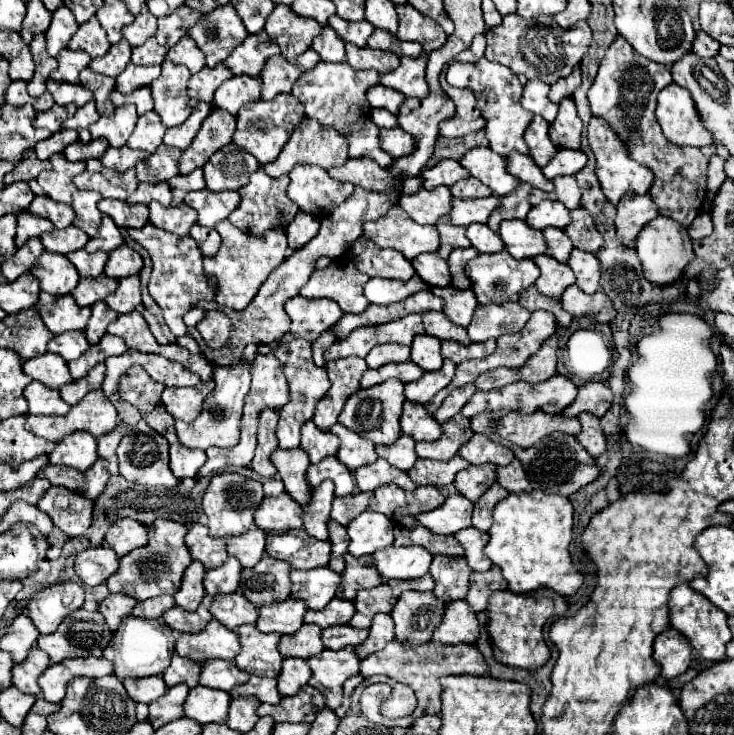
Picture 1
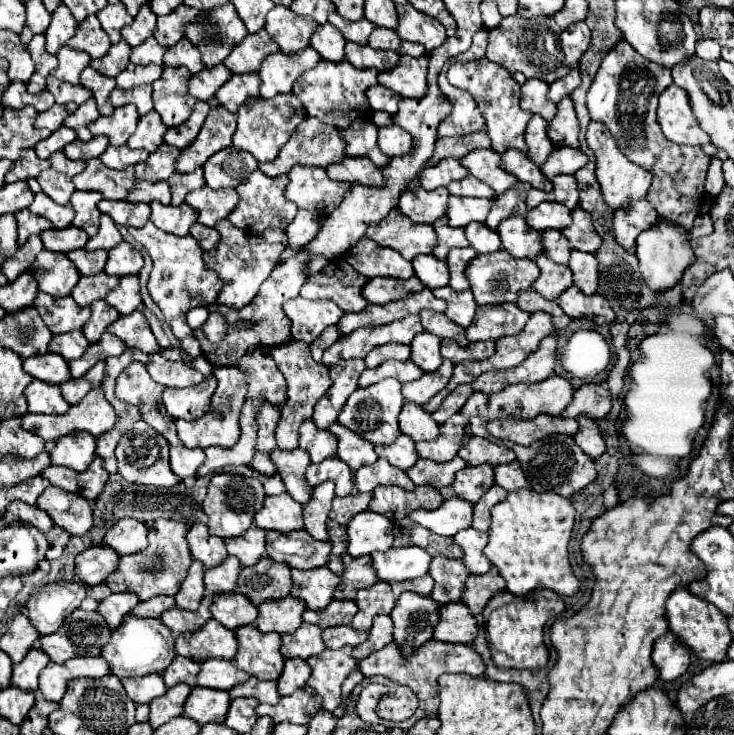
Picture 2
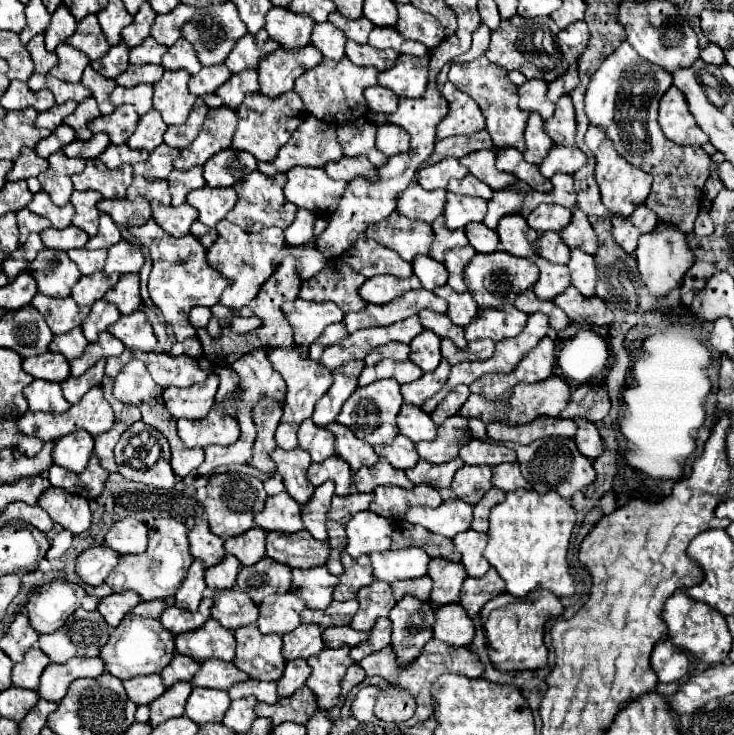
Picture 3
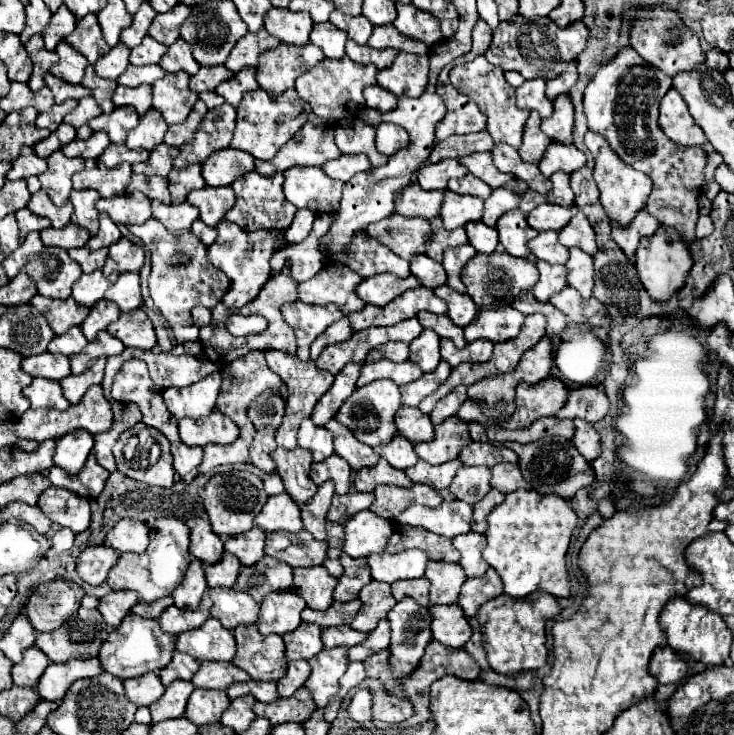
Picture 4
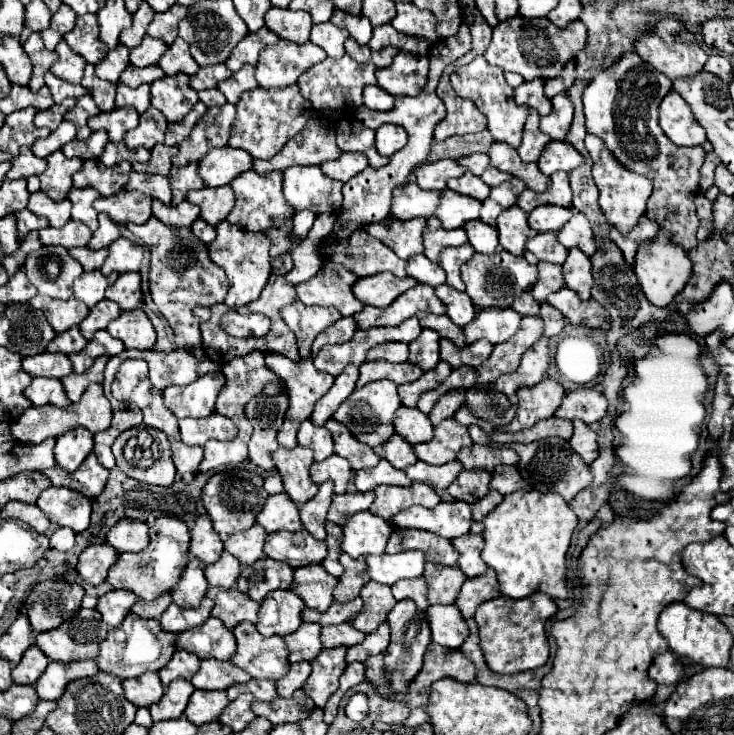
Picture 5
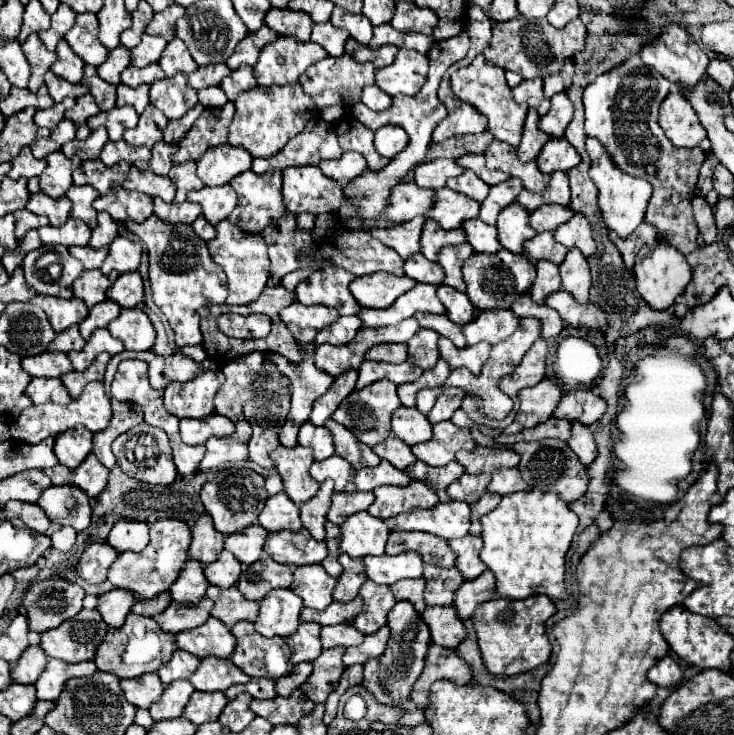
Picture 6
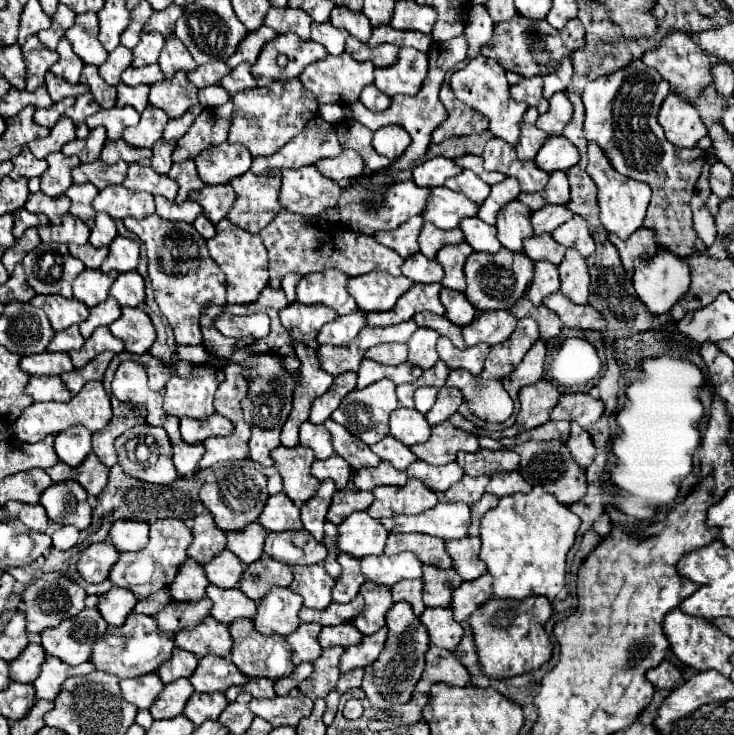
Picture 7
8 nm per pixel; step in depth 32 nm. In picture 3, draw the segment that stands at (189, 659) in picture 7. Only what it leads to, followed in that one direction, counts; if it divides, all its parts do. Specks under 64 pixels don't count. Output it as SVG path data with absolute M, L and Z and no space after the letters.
M176 654L172 658L172 664L168 664L168 668L164 668L164 672L160 672L160 678L166 686L170 686L178 680L190 682L194 678L196 670L200 670L200 664L196 660L192 660L190 656L184 656L184 654Z

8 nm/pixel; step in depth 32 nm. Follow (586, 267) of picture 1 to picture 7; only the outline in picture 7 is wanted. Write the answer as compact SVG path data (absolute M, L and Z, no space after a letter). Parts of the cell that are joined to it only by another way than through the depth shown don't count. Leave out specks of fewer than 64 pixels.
M576 248L566 250L564 262L558 266L558 270L560 270L560 292L564 292L564 296L568 296L574 304L586 304L590 276L586 260L576 252Z

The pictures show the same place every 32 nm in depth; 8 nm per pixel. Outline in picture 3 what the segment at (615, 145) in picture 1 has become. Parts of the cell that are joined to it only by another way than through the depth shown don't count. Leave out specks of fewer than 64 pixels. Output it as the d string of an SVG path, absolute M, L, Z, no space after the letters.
M590 126L586 132L586 144L590 148L590 152L596 158L596 170L594 170L594 178L600 186L600 194L602 194L602 202L608 208L608 212L612 216L632 216L634 208L638 204L642 204L648 194L650 194L650 186L652 186L652 176L648 176L646 172L642 172L640 168L628 164L612 146L612 142L606 138L606 134L600 128Z

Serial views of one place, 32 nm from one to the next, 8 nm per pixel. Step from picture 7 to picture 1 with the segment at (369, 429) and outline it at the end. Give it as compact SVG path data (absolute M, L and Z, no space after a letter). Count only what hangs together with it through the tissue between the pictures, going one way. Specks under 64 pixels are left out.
M396 378L392 380L384 380L382 384L376 384L372 388L366 390L358 390L354 392L346 404L344 410L338 416L338 422L344 424L346 428L354 430L358 436L374 442L374 444L392 444L400 438L402 430L400 430L400 414L402 414L402 404L404 404L404 384Z

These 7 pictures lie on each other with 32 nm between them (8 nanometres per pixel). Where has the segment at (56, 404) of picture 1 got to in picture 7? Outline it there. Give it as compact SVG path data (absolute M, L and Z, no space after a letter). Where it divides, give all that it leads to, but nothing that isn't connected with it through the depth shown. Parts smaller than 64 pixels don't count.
M32 376L26 384L26 392L34 398L34 402L68 402L72 398L60 376Z

